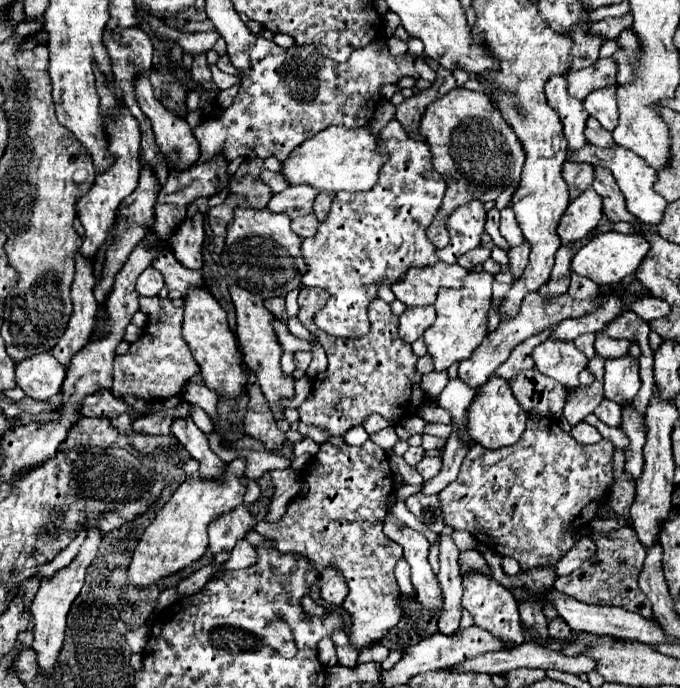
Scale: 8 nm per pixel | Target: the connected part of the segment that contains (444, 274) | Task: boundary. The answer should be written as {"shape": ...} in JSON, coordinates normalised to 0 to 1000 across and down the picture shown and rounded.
{"shape":[[[638,384],[626,390],[606,390],[597,395],[597,404],[585,413],[576,413],[576,424],[597,445],[629,445],[638,442],[647,419],[676,419],[682,413],[682,392],[674,384]]]}

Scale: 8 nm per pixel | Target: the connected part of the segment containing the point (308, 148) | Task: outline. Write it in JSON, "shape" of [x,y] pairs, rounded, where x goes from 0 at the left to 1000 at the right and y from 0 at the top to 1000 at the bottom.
{"shape":[[[482,183],[426,224],[415,253],[429,270],[456,267],[468,279],[532,279],[553,267],[556,250],[568,233],[571,224],[556,218],[556,195],[550,195],[544,183]]]}

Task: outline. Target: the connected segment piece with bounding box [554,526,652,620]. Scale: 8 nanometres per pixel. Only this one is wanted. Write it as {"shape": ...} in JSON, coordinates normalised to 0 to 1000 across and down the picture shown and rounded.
{"shape":[[[926,765],[900,770],[900,773],[871,773],[871,785],[876,791],[876,802],[868,814],[862,814],[847,831],[838,837],[818,840],[815,855],[821,860],[829,860],[832,866],[844,866],[853,875],[862,878],[879,878],[879,881],[912,881],[918,887],[935,890],[944,898],[959,898],[959,878],[953,878],[953,866],[941,860],[938,837],[941,826],[947,820],[950,802],[944,791],[935,782],[935,773]]]}

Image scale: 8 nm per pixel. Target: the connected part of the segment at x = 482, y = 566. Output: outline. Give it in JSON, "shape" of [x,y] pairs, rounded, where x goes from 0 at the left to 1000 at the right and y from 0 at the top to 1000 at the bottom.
{"shape":[[[679,799],[676,802],[676,834],[685,837],[688,831],[706,831],[712,837],[724,837],[724,828],[712,808],[703,799]]]}

